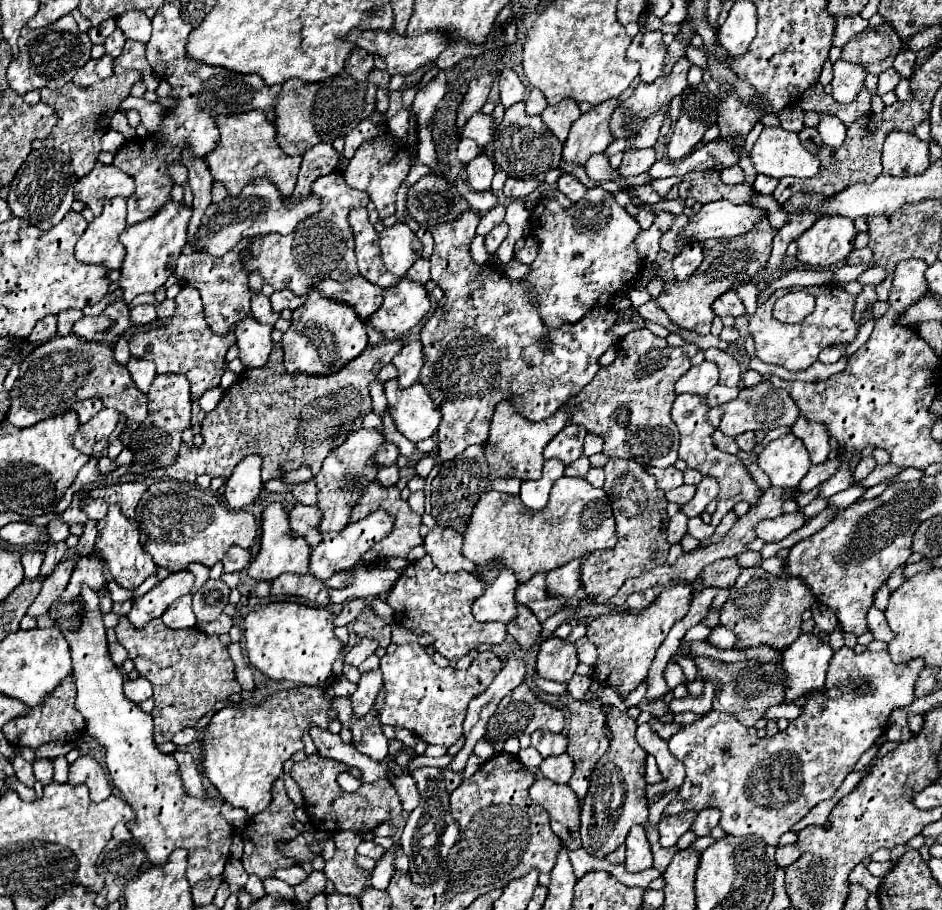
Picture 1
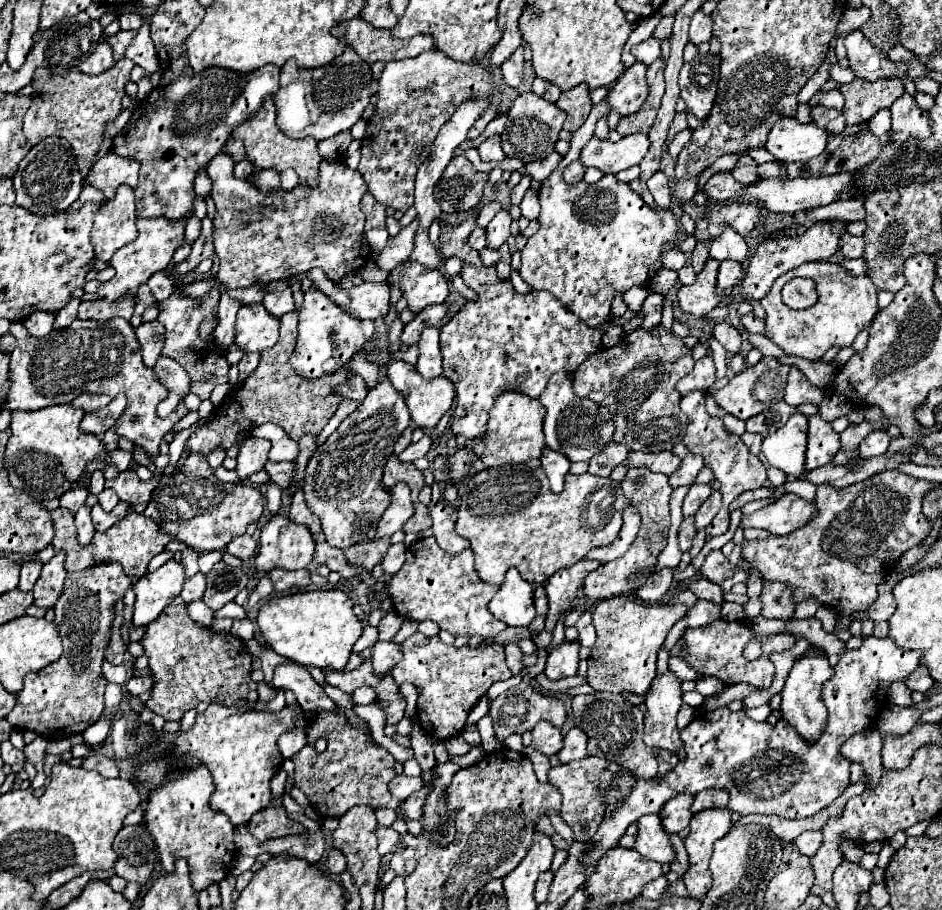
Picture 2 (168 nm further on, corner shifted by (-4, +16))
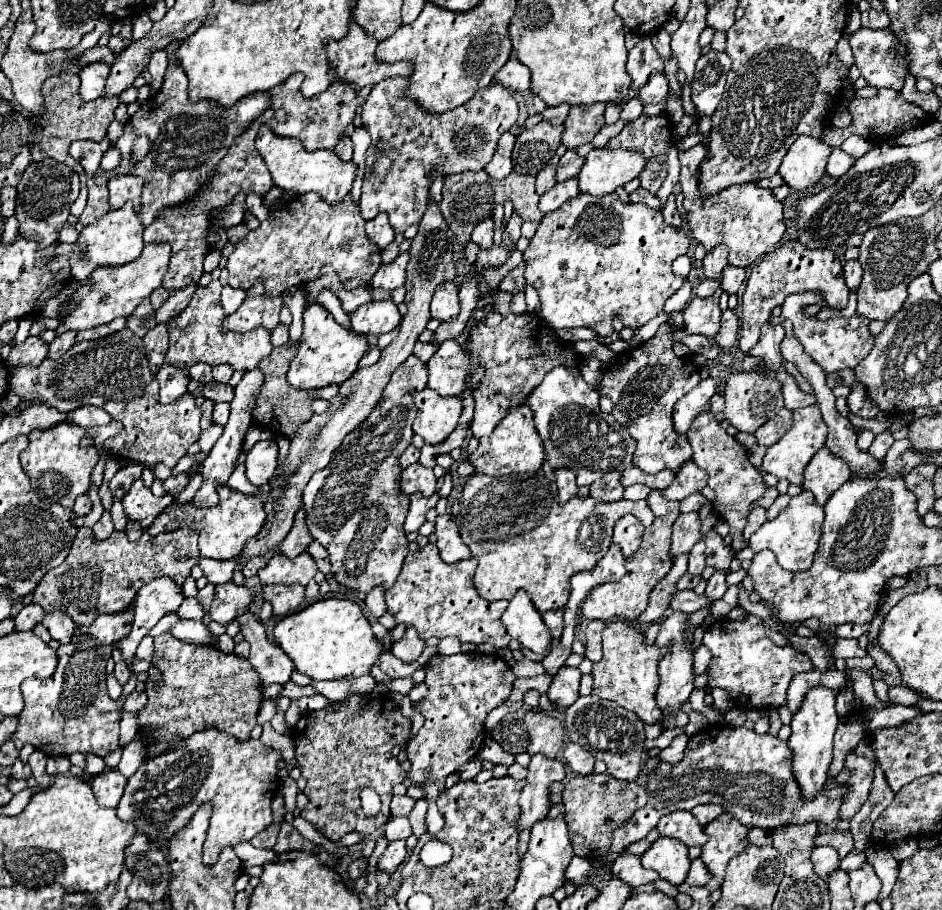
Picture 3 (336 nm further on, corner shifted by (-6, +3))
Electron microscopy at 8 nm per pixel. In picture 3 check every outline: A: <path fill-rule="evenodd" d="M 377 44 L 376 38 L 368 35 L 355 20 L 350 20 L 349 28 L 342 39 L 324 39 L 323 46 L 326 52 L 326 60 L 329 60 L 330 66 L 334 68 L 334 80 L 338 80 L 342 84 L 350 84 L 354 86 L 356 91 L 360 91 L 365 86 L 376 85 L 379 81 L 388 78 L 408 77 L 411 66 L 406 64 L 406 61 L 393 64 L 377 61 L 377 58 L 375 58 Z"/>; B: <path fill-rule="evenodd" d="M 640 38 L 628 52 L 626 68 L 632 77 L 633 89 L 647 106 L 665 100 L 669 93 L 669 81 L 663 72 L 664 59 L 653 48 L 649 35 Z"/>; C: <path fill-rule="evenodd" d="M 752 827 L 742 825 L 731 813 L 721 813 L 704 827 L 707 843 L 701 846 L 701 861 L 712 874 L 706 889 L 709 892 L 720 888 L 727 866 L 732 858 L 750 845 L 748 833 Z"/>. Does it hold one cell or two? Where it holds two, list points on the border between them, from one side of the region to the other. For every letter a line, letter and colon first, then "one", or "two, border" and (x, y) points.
A: one
B: two, border (662, 72), (655, 71), (639, 90), (638, 94)
C: one

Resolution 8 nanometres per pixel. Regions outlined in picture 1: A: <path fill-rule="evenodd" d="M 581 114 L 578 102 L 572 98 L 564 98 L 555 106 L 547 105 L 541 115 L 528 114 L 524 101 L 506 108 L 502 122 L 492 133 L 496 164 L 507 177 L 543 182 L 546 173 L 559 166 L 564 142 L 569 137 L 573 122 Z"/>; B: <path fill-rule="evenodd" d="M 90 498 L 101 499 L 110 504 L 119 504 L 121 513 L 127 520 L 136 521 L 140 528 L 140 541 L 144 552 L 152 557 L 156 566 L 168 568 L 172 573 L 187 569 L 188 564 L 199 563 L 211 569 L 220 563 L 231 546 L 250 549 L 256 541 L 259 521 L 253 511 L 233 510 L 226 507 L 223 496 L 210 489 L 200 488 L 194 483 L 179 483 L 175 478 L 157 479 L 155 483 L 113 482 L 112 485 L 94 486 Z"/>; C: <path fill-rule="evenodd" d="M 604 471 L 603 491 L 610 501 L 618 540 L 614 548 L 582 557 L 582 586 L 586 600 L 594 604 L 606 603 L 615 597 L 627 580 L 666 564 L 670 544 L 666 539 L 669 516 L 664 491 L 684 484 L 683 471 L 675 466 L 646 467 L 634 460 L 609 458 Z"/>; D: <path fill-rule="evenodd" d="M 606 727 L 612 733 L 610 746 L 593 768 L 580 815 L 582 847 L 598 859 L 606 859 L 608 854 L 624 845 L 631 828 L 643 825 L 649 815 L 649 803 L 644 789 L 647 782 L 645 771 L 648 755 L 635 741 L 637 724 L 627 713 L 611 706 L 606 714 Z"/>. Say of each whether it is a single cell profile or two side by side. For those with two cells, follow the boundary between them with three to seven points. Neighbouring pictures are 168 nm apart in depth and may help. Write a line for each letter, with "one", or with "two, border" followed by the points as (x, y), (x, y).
A: two, border (541, 115), (540, 117), (546, 127), (563, 143)
B: two, border (148, 485), (136, 505), (135, 520)
C: two, border (646, 467), (645, 469), (655, 479), (655, 484), (663, 491)
D: one

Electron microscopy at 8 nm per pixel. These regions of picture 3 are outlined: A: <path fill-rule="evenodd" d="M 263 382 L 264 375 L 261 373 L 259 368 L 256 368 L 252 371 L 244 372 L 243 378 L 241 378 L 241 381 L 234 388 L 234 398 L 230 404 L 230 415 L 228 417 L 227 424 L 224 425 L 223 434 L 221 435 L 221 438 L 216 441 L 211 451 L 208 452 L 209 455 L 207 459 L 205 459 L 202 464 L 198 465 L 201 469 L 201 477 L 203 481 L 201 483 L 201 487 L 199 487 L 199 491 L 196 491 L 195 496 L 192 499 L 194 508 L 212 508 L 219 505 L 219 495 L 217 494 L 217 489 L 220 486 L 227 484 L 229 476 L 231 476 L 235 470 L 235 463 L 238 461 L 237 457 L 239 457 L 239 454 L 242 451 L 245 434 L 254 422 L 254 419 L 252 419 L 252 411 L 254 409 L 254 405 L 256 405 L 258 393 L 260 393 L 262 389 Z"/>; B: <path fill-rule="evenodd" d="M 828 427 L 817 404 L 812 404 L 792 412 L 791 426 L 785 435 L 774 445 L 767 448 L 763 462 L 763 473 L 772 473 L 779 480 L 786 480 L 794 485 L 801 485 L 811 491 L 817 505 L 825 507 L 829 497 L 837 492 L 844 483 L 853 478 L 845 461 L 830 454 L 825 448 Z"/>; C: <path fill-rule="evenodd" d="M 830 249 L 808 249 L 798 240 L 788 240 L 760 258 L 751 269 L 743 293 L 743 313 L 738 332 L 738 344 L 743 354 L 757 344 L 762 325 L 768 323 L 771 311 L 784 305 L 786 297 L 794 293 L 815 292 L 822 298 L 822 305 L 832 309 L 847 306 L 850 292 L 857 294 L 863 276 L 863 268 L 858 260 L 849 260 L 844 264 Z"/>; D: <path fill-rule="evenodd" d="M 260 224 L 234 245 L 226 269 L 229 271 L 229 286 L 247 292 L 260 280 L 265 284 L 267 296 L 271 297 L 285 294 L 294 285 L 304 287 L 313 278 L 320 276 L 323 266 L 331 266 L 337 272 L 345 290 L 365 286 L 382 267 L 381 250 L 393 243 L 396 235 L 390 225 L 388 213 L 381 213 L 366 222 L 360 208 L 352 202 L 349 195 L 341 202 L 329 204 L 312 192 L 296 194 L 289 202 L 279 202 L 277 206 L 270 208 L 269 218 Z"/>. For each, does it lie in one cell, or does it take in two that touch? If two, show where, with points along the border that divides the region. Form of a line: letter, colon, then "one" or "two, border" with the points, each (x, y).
A: one
B: two, border (824, 446), (806, 464), (802, 484)
C: two, border (843, 264), (842, 274), (845, 284), (850, 291)
D: two, border (366, 222), (366, 235), (381, 249)

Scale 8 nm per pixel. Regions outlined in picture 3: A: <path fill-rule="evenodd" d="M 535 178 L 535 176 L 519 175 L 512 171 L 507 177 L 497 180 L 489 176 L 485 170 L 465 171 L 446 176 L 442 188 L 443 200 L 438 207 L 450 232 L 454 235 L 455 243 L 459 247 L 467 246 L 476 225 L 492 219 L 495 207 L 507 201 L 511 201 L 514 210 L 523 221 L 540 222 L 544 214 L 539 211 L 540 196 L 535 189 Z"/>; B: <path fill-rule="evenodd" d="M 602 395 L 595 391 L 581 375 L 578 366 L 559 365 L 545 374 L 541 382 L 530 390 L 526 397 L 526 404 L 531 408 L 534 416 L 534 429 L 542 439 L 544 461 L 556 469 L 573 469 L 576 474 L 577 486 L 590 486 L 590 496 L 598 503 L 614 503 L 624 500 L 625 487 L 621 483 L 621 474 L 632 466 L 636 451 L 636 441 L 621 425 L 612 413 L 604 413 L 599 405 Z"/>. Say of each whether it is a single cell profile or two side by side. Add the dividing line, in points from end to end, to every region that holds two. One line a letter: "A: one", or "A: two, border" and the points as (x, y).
A: one
B: two, border (621, 472), (607, 472), (590, 486)

